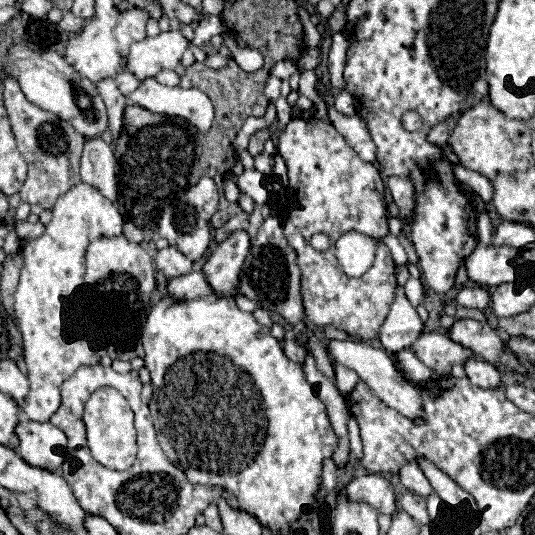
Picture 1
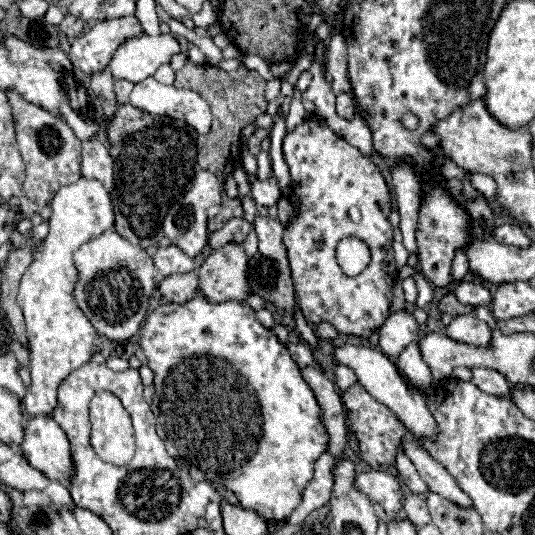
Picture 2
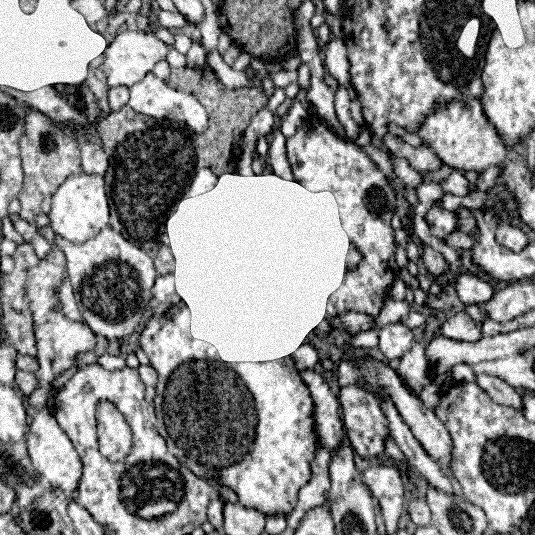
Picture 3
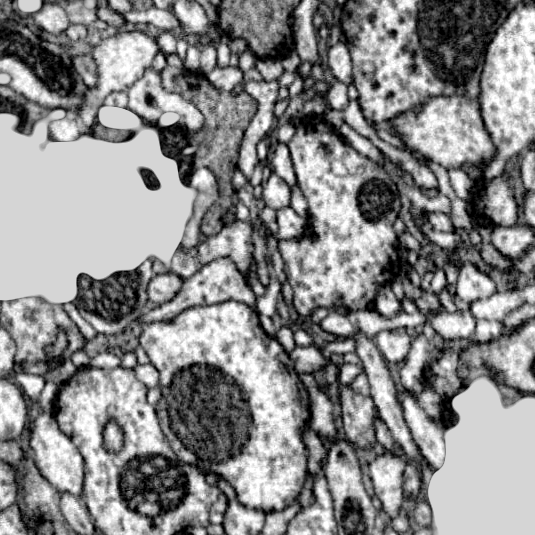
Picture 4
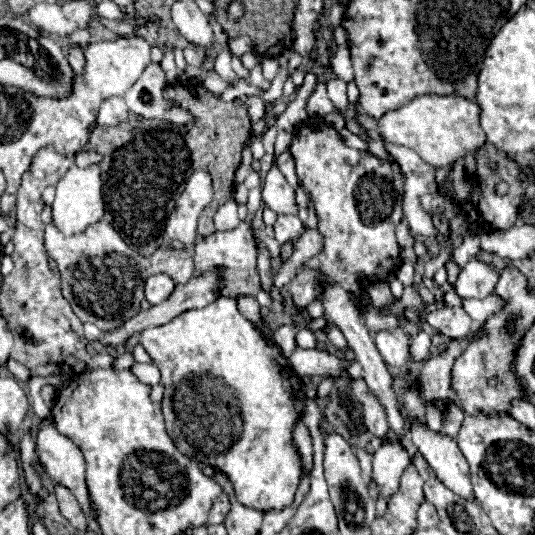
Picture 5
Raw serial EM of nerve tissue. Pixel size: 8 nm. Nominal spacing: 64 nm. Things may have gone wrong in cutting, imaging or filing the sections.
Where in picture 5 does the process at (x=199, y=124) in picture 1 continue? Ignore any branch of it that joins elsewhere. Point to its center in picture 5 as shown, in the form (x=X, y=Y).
(x=146, y=98)

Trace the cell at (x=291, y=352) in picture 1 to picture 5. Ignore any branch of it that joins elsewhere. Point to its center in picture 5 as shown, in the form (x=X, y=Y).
(x=307, y=363)

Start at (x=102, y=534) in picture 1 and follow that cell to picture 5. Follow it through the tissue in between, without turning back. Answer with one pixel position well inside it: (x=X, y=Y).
(x=70, y=510)

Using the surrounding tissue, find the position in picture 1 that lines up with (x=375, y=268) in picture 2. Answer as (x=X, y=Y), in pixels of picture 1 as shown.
(x=375, y=268)

